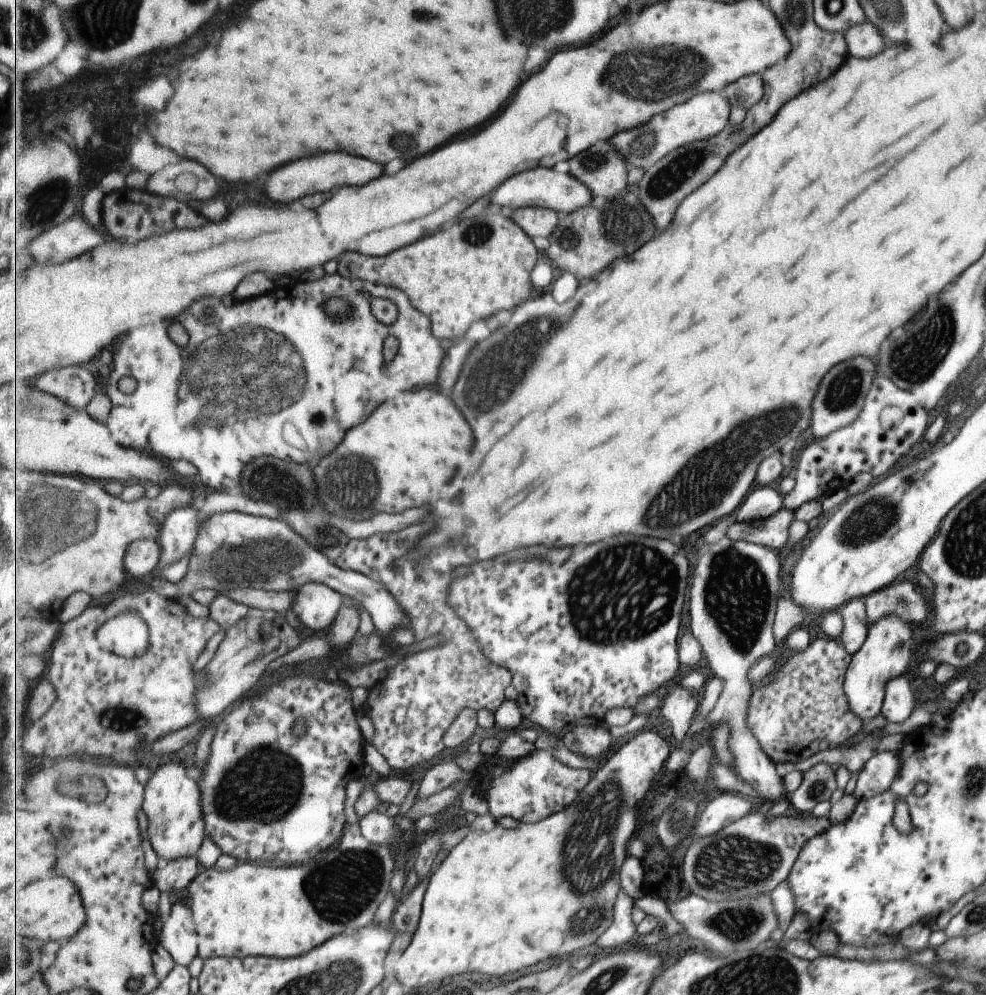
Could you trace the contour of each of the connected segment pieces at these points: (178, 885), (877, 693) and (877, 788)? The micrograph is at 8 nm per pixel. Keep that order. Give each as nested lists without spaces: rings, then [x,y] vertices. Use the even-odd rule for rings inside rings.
[[[197,855],[176,858],[153,874],[153,886],[167,893],[169,890],[185,890],[196,880],[200,871]]]
[[[886,614],[881,618],[875,619],[868,626],[868,633],[864,638],[863,644],[858,648],[857,652],[852,654],[849,664],[847,665],[842,689],[844,690],[850,711],[855,713],[863,722],[871,720],[875,715],[879,714],[882,705],[885,683],[893,677],[907,675],[907,666],[909,658],[911,658],[911,648],[913,648],[913,625],[909,626],[905,621],[897,618],[897,615]]]
[[[889,751],[875,753],[859,769],[853,794],[856,800],[873,798],[889,788],[897,774],[899,760],[897,753]]]

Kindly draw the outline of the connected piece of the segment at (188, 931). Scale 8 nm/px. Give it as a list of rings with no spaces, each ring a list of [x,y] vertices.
[[[182,901],[171,904],[171,911],[160,930],[159,944],[175,959],[176,964],[189,966],[199,956],[196,920],[192,908]]]

